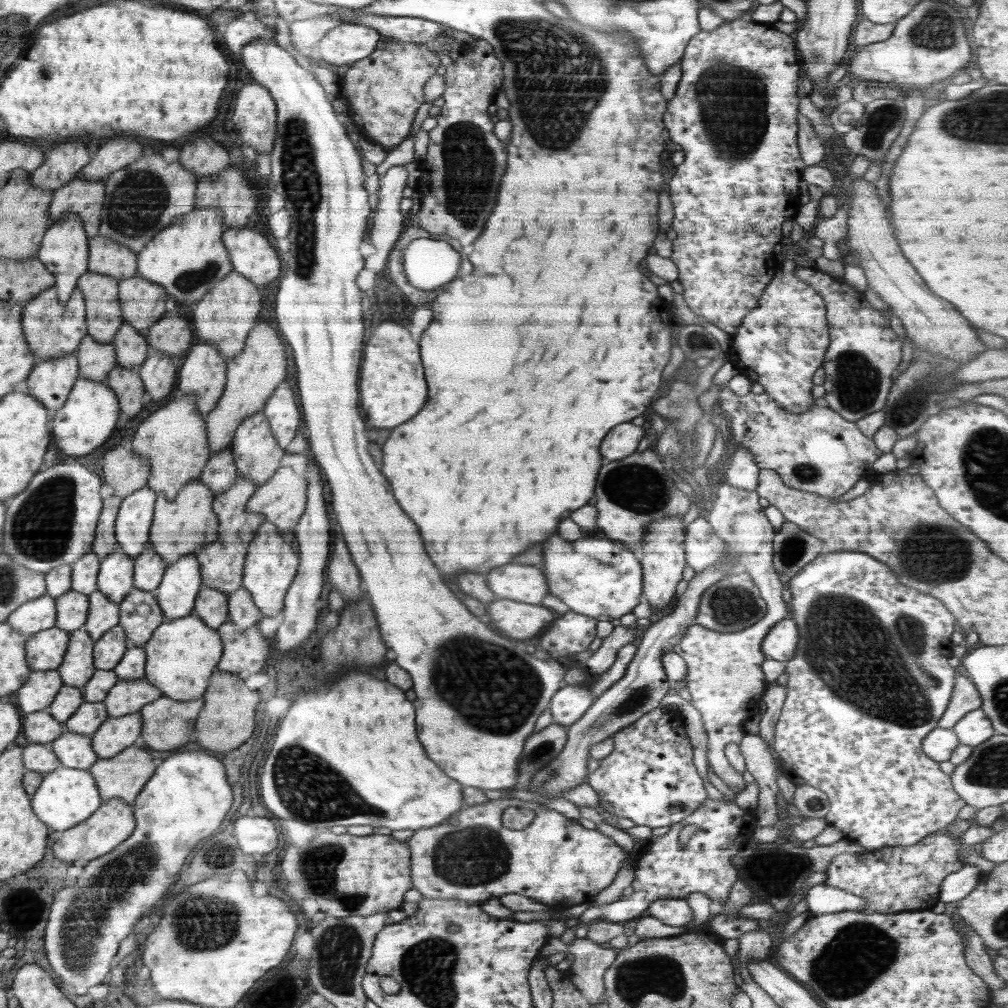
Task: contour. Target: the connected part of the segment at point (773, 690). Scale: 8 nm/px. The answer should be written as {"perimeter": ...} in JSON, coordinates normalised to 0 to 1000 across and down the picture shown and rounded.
{"perimeter":[[[770,676],[761,679],[761,683],[759,684],[756,694],[758,702],[757,710],[752,718],[754,721],[752,729],[756,733],[761,734],[763,740],[767,740],[768,737],[768,723],[772,716],[777,696],[779,695],[780,687],[781,682],[772,679]]]}

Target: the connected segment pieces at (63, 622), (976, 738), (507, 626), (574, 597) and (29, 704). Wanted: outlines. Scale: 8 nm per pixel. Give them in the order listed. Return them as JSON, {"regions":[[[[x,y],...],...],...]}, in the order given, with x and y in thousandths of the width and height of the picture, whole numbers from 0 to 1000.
{"regions":[[[[69,585],[56,593],[56,600],[56,623],[71,629],[88,616],[88,590],[85,588]]],[[[974,701],[960,706],[943,722],[948,727],[951,738],[965,742],[987,729],[982,713],[976,708]]],[[[490,595],[484,601],[486,617],[490,617],[492,623],[512,635],[520,635],[536,626],[544,625],[551,617],[551,607],[537,600],[513,595]]],[[[548,532],[542,536],[540,542],[540,558],[536,562],[544,576],[544,589],[556,593],[567,607],[585,611],[591,616],[605,616],[611,618],[617,611],[627,608],[635,599],[638,586],[638,565],[632,547],[622,539],[603,536],[602,534],[574,534],[571,537],[558,536]]],[[[57,664],[46,667],[32,667],[18,687],[18,701],[30,708],[50,700],[63,677]]]]}

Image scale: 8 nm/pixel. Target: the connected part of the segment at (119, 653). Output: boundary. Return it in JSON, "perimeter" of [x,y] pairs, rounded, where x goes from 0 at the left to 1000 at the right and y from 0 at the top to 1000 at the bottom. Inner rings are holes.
{"perimeter":[[[113,621],[95,637],[93,659],[97,664],[112,665],[126,645],[123,625],[119,621]]]}

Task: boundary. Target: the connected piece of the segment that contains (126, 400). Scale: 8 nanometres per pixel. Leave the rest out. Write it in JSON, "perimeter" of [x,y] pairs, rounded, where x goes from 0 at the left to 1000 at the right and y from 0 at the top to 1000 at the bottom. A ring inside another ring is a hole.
{"perimeter":[[[115,362],[107,368],[105,381],[117,392],[119,417],[117,423],[123,423],[129,415],[133,415],[141,407],[141,393],[144,381],[137,367]]]}

